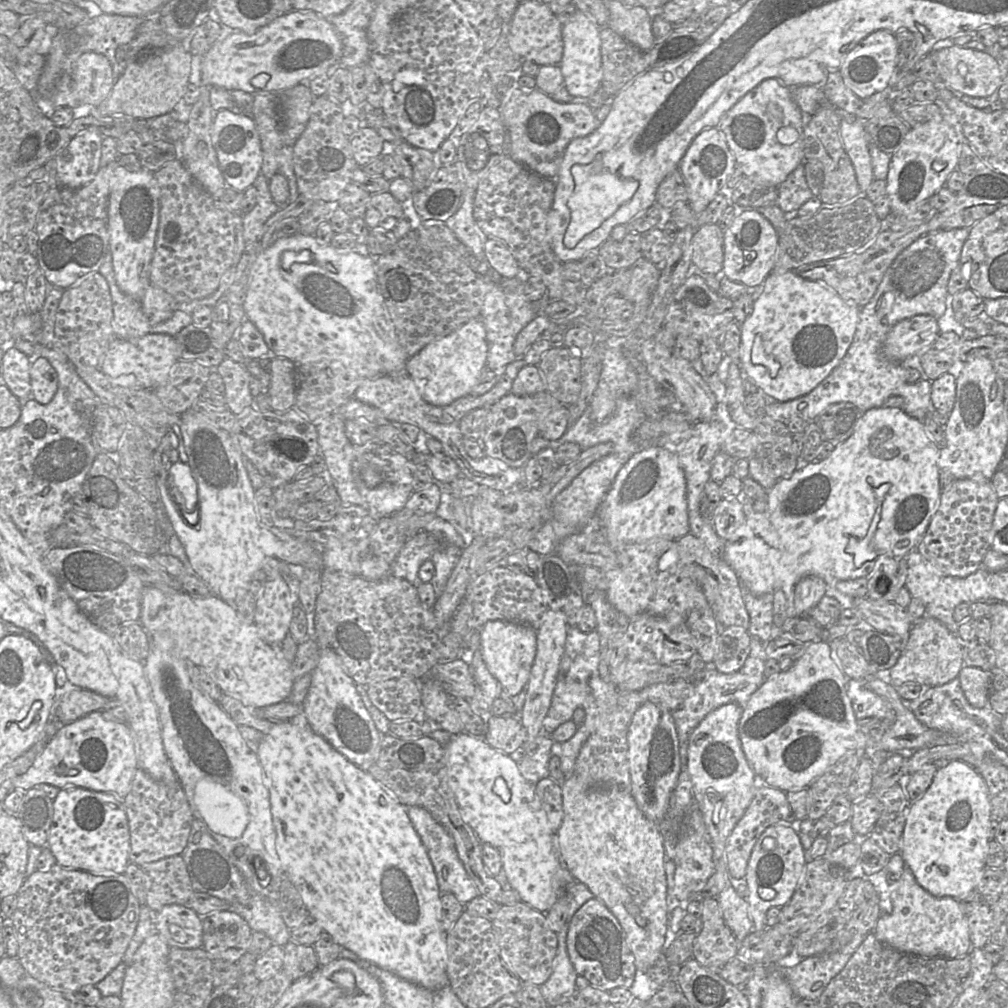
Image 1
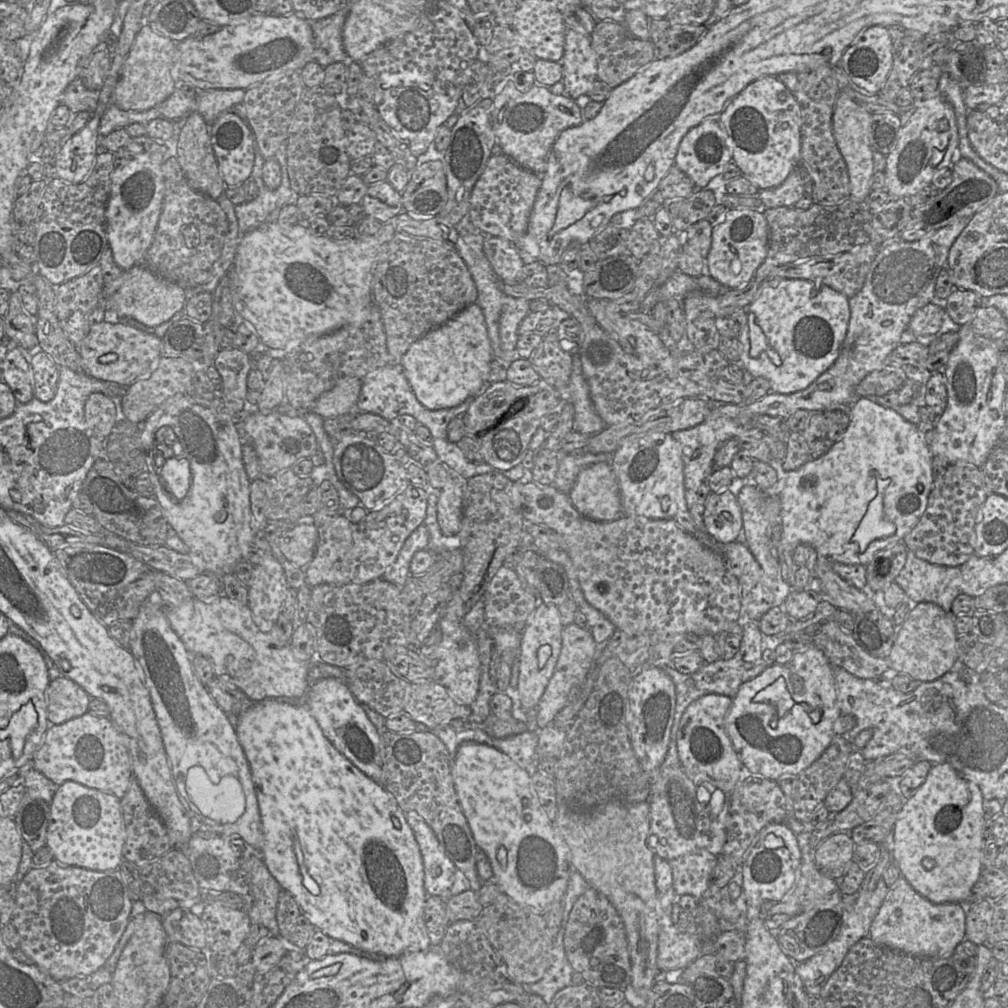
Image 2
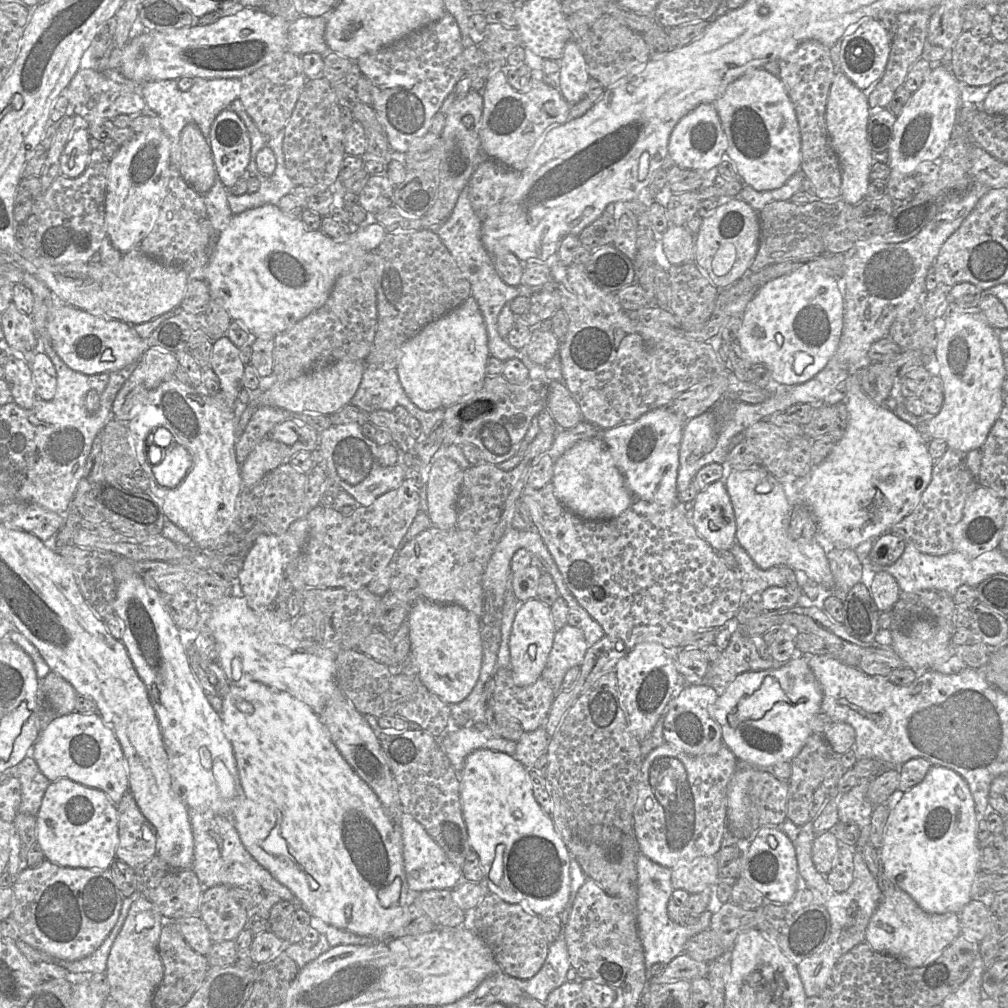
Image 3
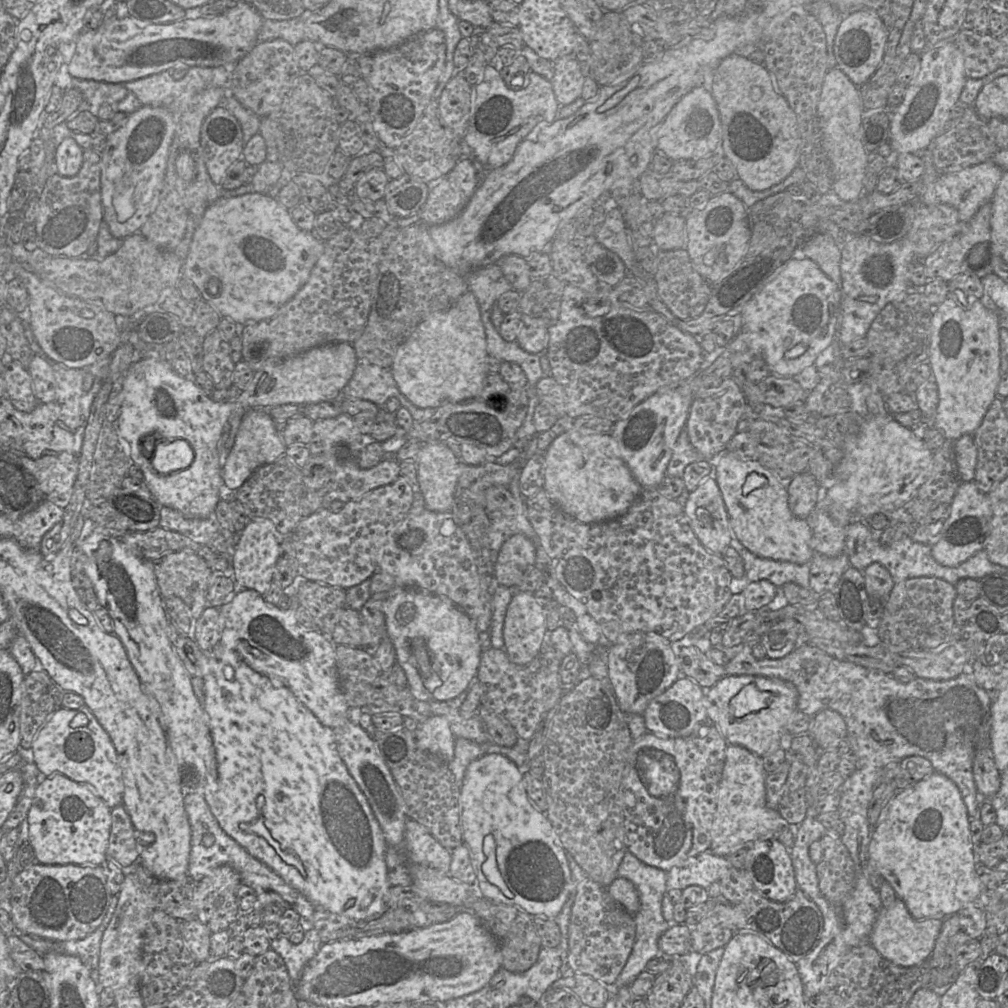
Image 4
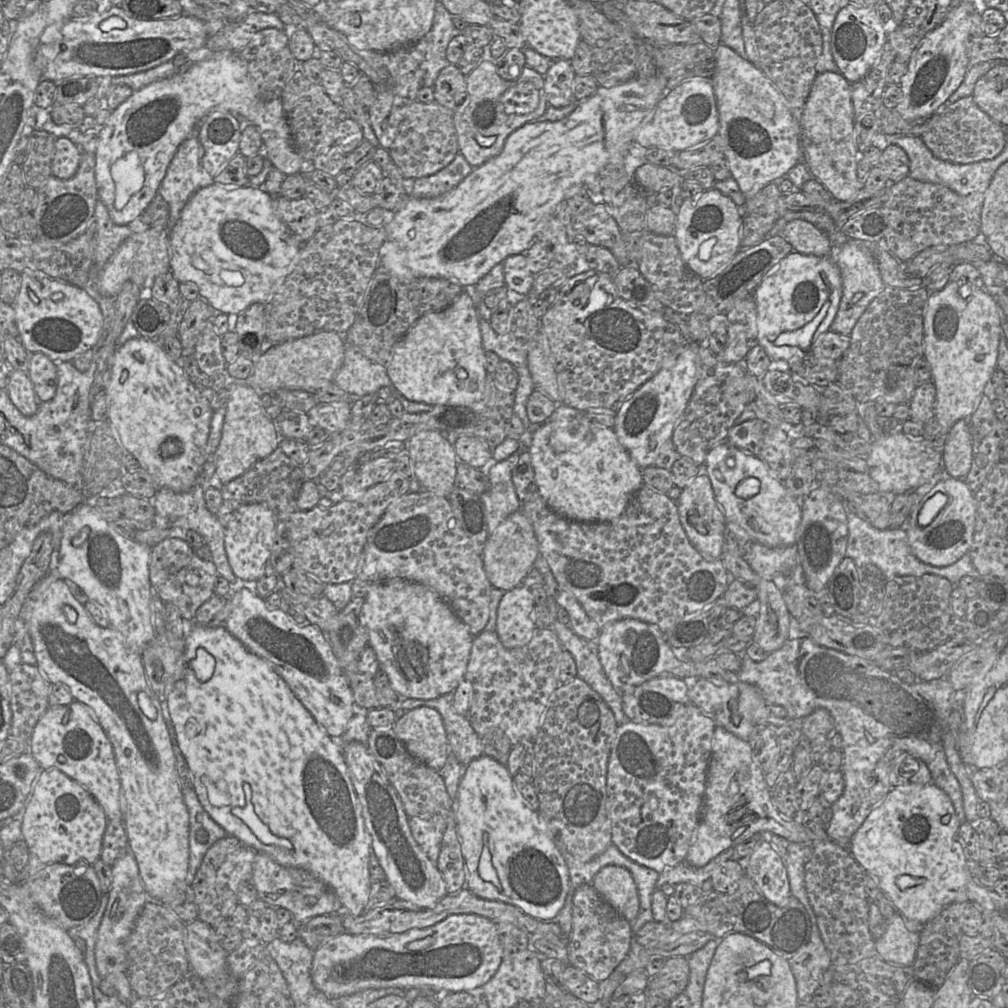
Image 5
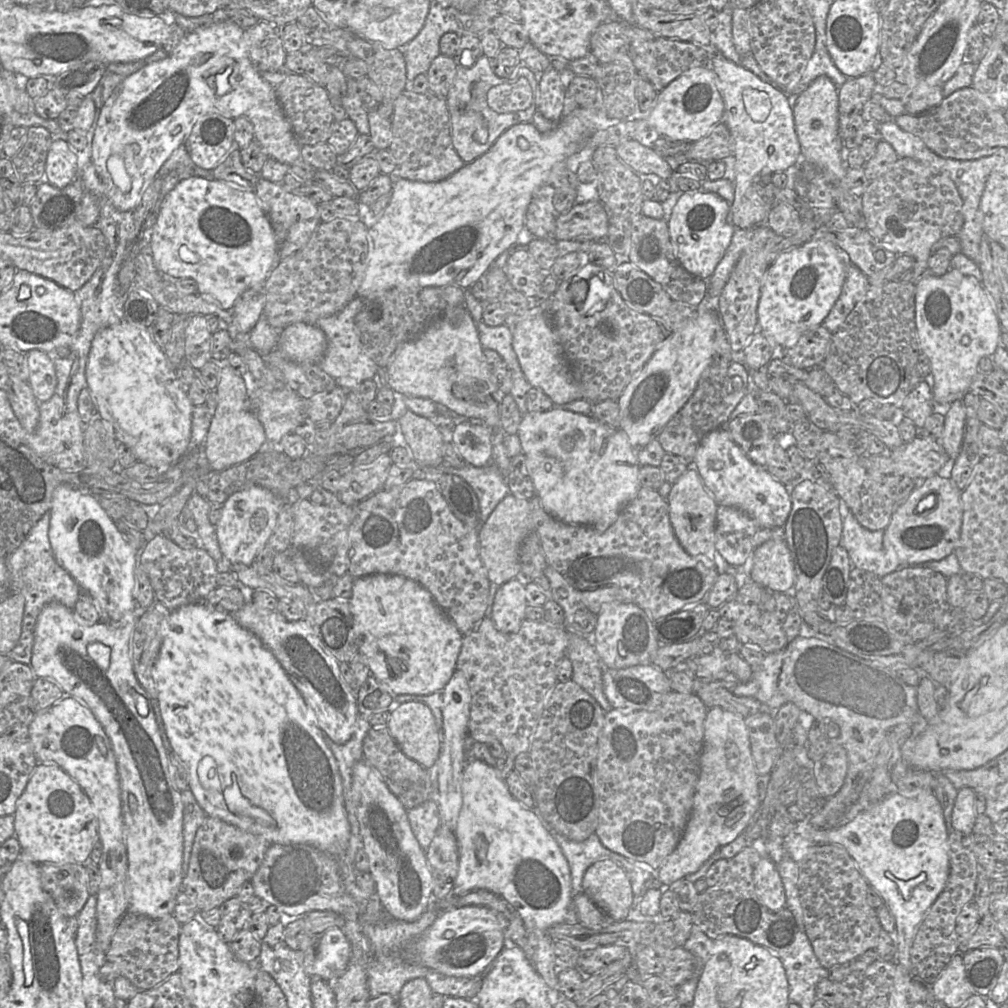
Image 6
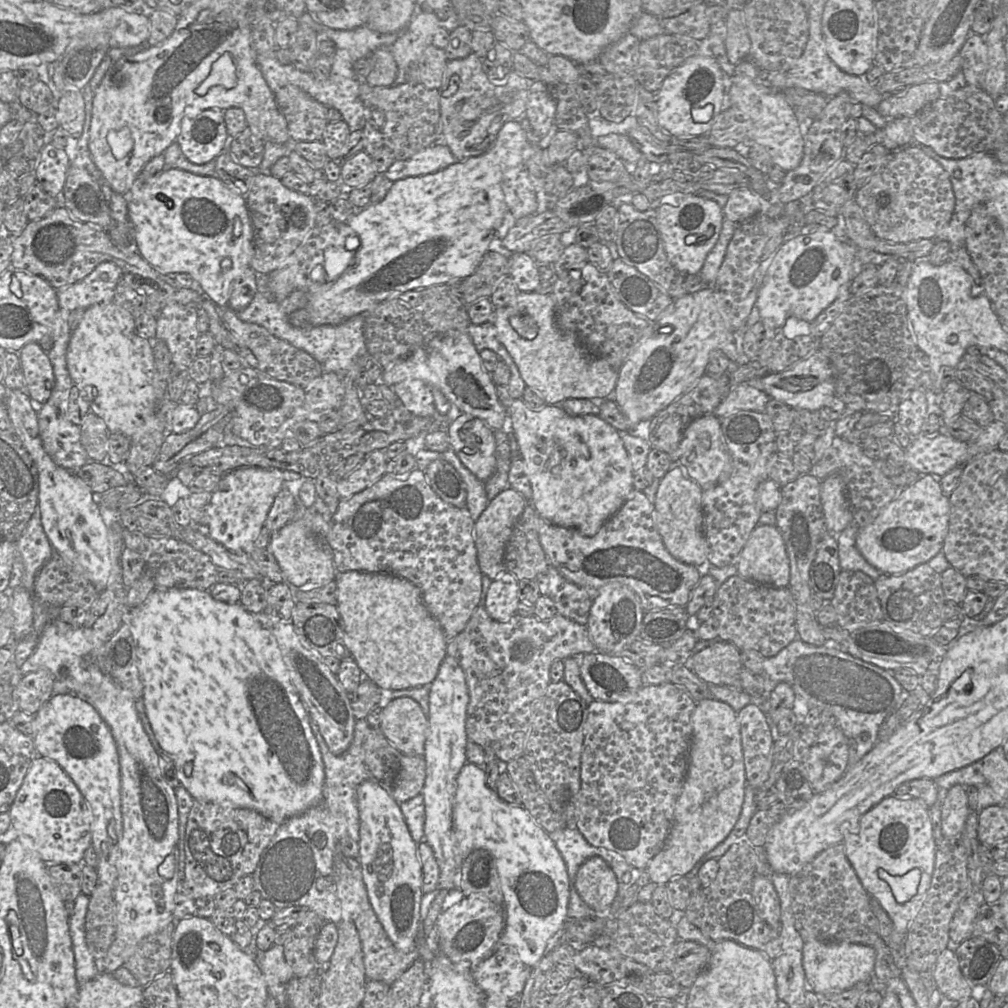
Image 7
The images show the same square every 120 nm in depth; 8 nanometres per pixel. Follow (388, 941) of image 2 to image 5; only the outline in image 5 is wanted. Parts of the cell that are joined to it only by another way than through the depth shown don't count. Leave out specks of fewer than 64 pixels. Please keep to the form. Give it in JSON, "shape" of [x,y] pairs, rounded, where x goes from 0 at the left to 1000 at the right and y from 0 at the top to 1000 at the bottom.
{"shape":[[[191,619],[184,634],[183,668],[166,692],[167,705],[175,727],[177,740],[191,770],[191,783],[198,797],[225,828],[231,829],[256,846],[262,846],[284,860],[300,861],[321,875],[336,891],[344,907],[356,909],[363,904],[368,872],[366,848],[368,845],[358,799],[352,787],[339,742],[317,721],[309,707],[291,688],[285,678],[259,652],[247,646],[223,622],[201,622]]]}

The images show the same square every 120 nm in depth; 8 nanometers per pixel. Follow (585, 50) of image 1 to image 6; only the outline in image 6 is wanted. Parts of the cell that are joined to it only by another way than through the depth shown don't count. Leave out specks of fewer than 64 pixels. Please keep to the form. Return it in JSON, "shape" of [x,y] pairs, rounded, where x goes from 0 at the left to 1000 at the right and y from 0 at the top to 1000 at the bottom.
{"shape":[[[546,65],[539,72],[532,73],[535,88],[535,110],[541,117],[546,119],[557,119],[561,86],[558,83],[555,70]]]}

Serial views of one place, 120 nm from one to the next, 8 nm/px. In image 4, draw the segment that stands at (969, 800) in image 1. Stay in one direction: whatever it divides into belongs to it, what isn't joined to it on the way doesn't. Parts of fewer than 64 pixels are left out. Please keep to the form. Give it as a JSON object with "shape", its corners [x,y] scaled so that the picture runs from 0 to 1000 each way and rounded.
{"shape":[[[927,765],[922,770],[901,780],[895,784],[891,784],[881,800],[874,806],[872,815],[865,821],[864,830],[861,838],[861,850],[875,870],[884,877],[891,891],[896,893],[900,902],[906,911],[910,913],[917,912],[938,912],[940,909],[951,906],[956,900],[970,900],[977,905],[989,905],[993,900],[993,894],[989,890],[986,883],[979,882],[971,873],[968,867],[967,852],[965,840],[962,833],[961,822],[962,812],[960,810],[958,799],[953,790],[952,784],[948,778],[939,770]]]}

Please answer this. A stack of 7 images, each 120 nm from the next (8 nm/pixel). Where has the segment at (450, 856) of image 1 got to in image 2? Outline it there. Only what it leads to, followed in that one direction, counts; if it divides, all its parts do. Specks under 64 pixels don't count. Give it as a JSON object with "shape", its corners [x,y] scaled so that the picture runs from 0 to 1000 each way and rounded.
{"shape":[[[400,805],[416,840],[424,888],[443,892],[466,882],[465,873],[438,842],[431,824],[412,805]]]}

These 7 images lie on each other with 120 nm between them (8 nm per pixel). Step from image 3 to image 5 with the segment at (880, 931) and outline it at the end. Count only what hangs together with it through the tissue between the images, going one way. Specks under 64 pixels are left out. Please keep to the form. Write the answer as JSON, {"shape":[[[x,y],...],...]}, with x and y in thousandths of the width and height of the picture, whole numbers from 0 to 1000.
{"shape":[[[889,904],[885,911],[879,913],[879,921],[876,928],[868,933],[868,944],[881,955],[892,958],[905,958],[912,938],[912,926],[913,922],[901,922],[897,910]]]}

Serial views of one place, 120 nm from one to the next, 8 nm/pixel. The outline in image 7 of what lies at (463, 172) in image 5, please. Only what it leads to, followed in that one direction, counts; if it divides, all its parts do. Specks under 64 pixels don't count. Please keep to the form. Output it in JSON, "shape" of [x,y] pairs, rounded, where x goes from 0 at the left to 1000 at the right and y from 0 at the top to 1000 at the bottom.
{"shape":[[[430,143],[404,159],[392,159],[381,174],[392,181],[404,176],[431,172],[452,161],[454,158],[443,144]]]}

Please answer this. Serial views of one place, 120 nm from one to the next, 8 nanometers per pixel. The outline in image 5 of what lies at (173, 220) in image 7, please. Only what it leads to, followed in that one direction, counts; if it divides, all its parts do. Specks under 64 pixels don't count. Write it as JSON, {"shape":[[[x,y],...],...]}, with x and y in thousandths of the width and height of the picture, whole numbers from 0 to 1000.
{"shape":[[[211,182],[194,189],[168,229],[169,269],[177,280],[191,280],[213,311],[238,312],[251,301],[267,300],[290,270],[301,241],[277,216],[272,194],[260,186]]]}

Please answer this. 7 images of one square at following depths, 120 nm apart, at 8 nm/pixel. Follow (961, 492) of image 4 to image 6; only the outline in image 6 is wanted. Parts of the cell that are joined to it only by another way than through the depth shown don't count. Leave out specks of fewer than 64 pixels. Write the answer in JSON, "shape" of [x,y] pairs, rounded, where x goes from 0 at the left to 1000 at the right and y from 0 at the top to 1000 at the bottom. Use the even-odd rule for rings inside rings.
{"shape":[[[931,470],[920,475],[908,475],[908,484],[902,493],[889,502],[882,521],[877,525],[876,542],[879,547],[888,547],[892,556],[901,562],[913,562],[918,558],[933,556],[946,548],[952,535],[955,505],[953,499],[953,486],[942,474]],[[922,490],[929,492],[929,500],[924,506],[911,509],[909,506],[912,497]]]}

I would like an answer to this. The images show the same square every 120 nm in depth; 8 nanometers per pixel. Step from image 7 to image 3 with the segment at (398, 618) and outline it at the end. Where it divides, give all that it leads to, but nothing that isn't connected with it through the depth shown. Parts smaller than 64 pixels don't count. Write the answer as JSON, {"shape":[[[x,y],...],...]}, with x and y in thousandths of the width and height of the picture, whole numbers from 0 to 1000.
{"shape":[[[416,593],[403,618],[408,638],[407,653],[418,677],[444,698],[460,694],[471,682],[479,656],[476,613],[454,599]]]}

